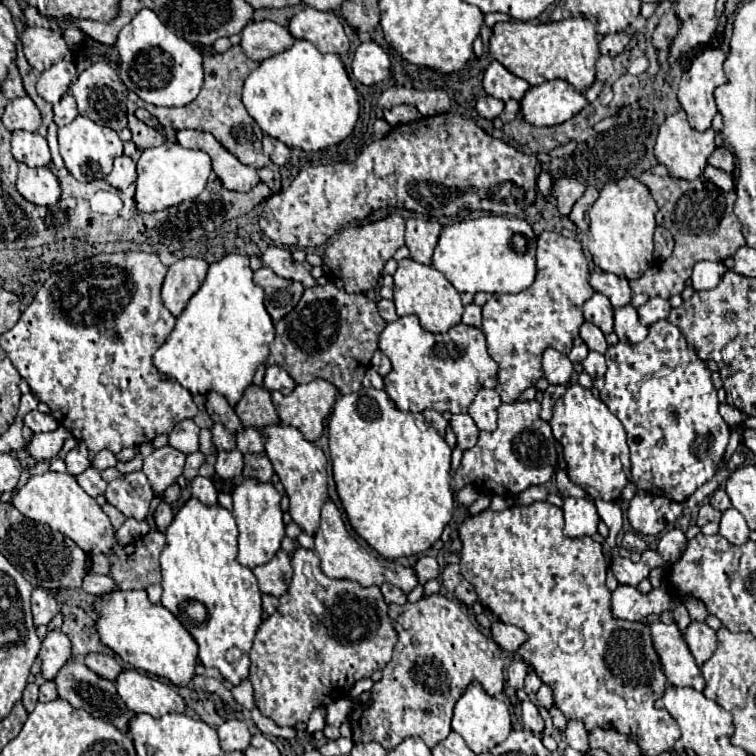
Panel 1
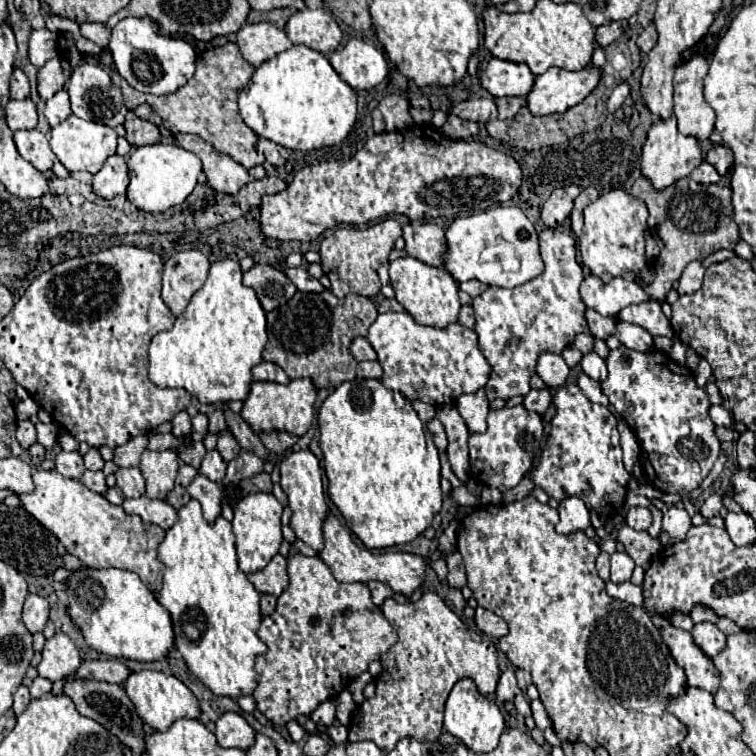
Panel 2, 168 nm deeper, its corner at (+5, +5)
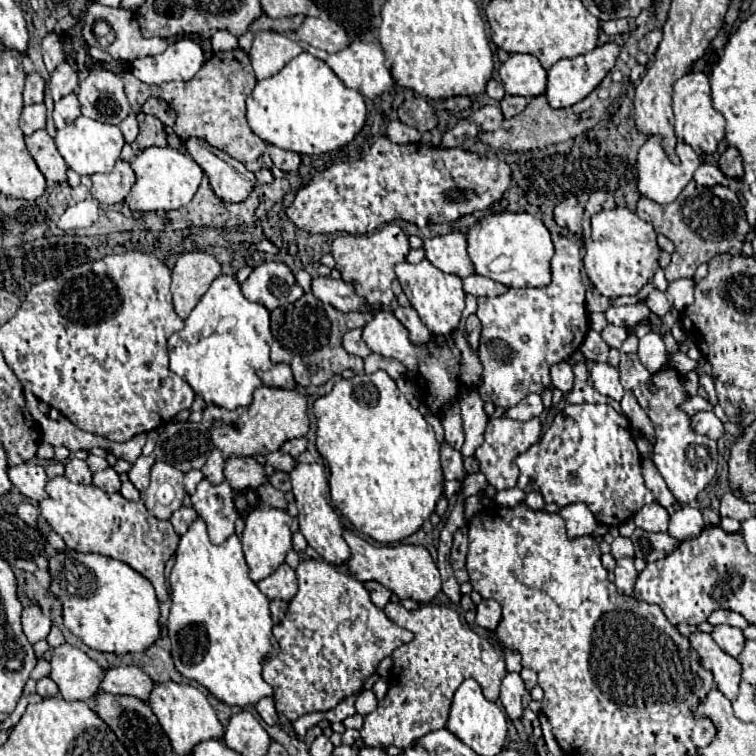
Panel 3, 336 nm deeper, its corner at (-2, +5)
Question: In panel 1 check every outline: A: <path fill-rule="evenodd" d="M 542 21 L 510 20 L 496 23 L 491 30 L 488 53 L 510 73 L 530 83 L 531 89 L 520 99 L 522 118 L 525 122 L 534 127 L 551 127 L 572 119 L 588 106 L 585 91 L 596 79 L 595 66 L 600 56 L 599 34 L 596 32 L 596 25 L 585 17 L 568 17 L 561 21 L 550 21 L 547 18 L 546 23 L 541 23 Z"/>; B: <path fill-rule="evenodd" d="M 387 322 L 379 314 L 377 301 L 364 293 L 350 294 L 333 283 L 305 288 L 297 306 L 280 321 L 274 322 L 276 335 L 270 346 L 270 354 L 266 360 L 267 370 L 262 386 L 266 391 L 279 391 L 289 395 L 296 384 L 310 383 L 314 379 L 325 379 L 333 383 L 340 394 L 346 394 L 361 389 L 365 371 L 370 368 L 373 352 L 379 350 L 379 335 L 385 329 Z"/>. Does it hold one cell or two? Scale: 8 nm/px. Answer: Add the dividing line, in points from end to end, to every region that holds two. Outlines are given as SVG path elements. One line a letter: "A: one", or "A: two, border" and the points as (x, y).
A: two, border (531, 86), (539, 84), (544, 80), (563, 78), (577, 90), (584, 92)
B: two, border (268, 366), (277, 364), (289, 375), (295, 384)

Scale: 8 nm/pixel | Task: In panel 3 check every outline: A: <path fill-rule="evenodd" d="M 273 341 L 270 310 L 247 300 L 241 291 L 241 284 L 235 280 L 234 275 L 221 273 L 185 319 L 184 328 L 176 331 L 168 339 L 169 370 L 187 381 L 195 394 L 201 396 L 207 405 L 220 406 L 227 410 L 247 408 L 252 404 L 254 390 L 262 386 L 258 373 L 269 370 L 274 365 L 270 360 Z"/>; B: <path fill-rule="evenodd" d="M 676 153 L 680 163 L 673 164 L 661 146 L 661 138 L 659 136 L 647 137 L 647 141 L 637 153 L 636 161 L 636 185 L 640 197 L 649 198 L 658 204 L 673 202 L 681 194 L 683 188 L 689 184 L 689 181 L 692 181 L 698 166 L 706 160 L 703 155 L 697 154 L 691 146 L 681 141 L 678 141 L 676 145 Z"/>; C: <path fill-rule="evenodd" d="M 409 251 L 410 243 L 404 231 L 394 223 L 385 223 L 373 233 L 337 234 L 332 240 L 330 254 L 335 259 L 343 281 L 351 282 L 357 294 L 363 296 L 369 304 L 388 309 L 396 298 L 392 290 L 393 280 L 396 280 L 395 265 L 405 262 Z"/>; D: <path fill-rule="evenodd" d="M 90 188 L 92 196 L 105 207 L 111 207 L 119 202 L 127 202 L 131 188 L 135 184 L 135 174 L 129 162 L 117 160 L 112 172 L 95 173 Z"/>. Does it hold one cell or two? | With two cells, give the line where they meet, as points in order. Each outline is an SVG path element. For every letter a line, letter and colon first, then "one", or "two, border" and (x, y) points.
A: one
B: one
C: one
D: one

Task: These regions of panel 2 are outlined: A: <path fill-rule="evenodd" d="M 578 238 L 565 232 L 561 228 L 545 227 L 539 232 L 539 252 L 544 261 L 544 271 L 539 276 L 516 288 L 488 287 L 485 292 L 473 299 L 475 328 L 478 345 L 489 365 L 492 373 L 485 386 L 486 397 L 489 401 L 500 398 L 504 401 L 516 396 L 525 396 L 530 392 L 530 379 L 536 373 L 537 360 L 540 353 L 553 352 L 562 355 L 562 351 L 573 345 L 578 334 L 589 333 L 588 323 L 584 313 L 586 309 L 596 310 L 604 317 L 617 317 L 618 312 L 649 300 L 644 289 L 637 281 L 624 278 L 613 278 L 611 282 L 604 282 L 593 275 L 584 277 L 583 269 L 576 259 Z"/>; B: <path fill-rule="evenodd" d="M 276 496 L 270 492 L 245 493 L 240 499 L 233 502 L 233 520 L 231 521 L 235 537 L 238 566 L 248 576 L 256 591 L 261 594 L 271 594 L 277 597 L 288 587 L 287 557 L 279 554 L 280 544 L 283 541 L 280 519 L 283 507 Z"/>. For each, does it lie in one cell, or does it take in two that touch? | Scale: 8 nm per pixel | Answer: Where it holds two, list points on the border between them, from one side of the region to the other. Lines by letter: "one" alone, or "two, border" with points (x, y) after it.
A: two, border (585, 277), (579, 286), (579, 294), (587, 308)
B: two, border (278, 553), (260, 569), (251, 571), (247, 575)

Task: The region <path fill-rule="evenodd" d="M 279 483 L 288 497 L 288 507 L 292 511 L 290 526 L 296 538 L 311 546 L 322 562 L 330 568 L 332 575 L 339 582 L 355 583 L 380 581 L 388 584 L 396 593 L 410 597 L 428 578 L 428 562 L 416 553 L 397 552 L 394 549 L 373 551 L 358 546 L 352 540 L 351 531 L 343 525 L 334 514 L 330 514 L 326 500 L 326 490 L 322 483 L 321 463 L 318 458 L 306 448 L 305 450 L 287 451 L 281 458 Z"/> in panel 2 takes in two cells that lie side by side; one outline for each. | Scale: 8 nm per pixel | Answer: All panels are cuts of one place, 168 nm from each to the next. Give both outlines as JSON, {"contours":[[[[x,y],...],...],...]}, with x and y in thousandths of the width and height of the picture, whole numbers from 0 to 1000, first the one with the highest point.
{"contours":[[[[409,593],[390,598],[382,595],[372,607],[369,639],[381,657],[381,671],[386,676],[382,694],[389,701],[393,713],[399,714],[422,731],[429,722],[427,692],[435,679],[431,648],[426,642],[426,626],[429,623],[425,619],[425,612]]],[[[434,679],[427,692],[427,720],[421,737],[437,751],[439,761],[448,770],[470,771],[503,769],[513,772],[524,784],[542,790],[557,774],[563,772],[561,762],[566,765],[566,743],[550,731],[525,730],[521,726],[493,729],[474,722],[466,714],[464,702],[454,694],[442,680]]]]}

